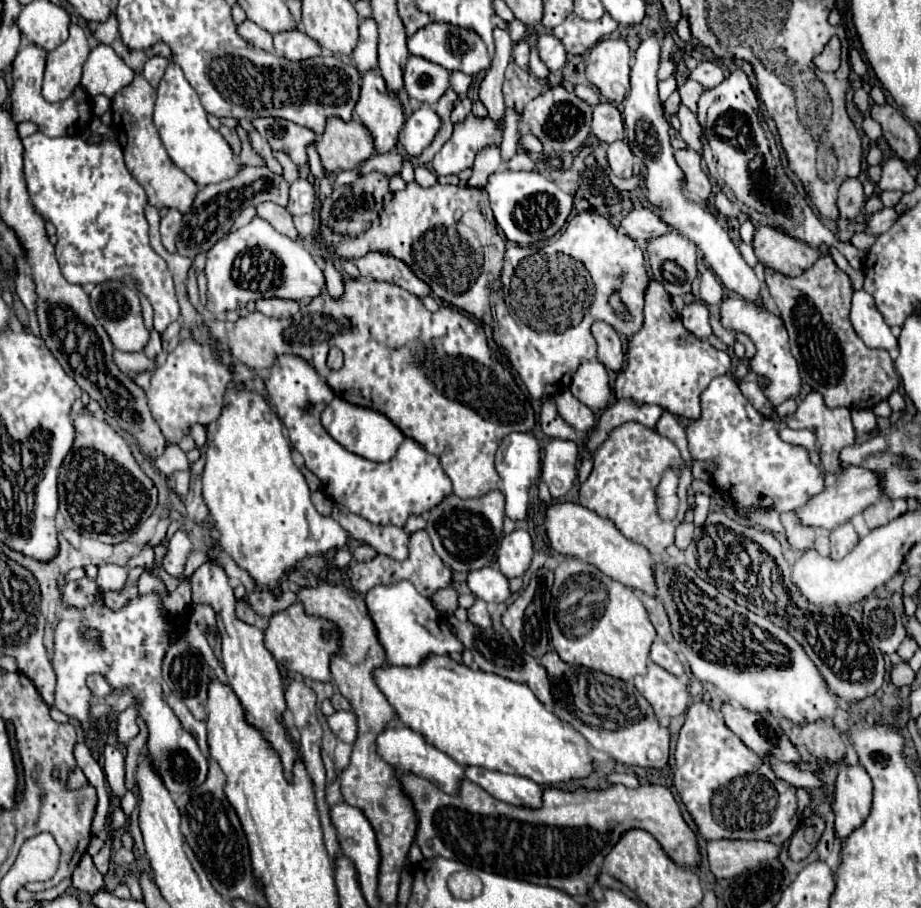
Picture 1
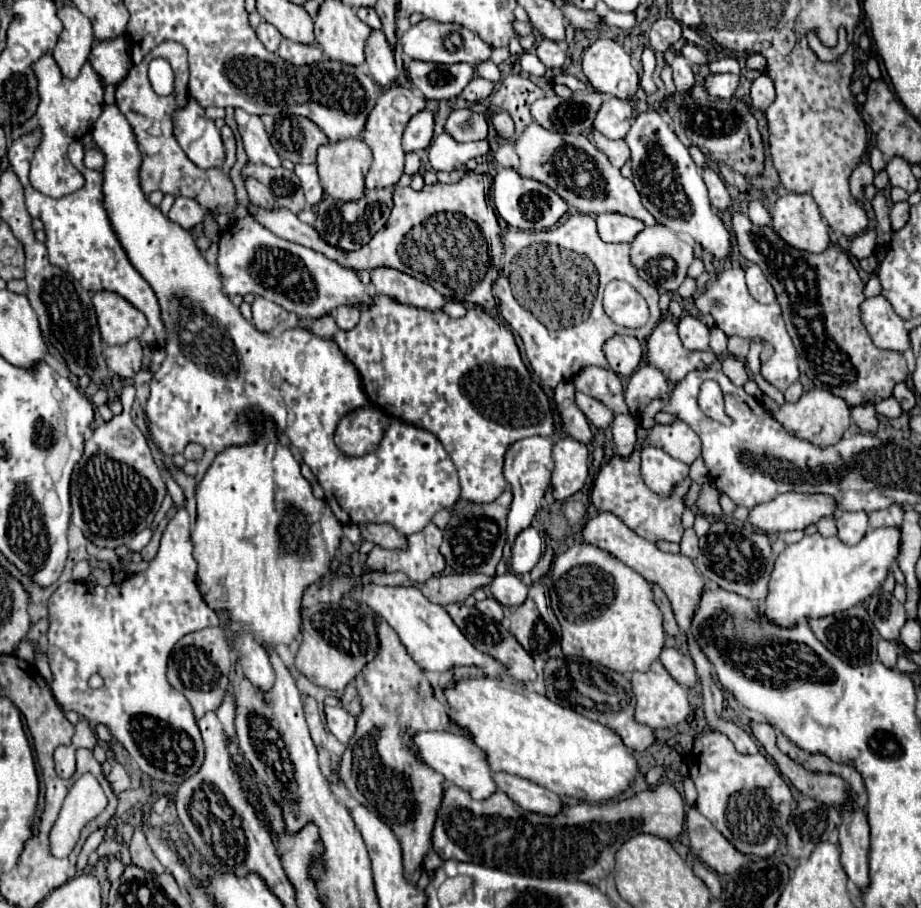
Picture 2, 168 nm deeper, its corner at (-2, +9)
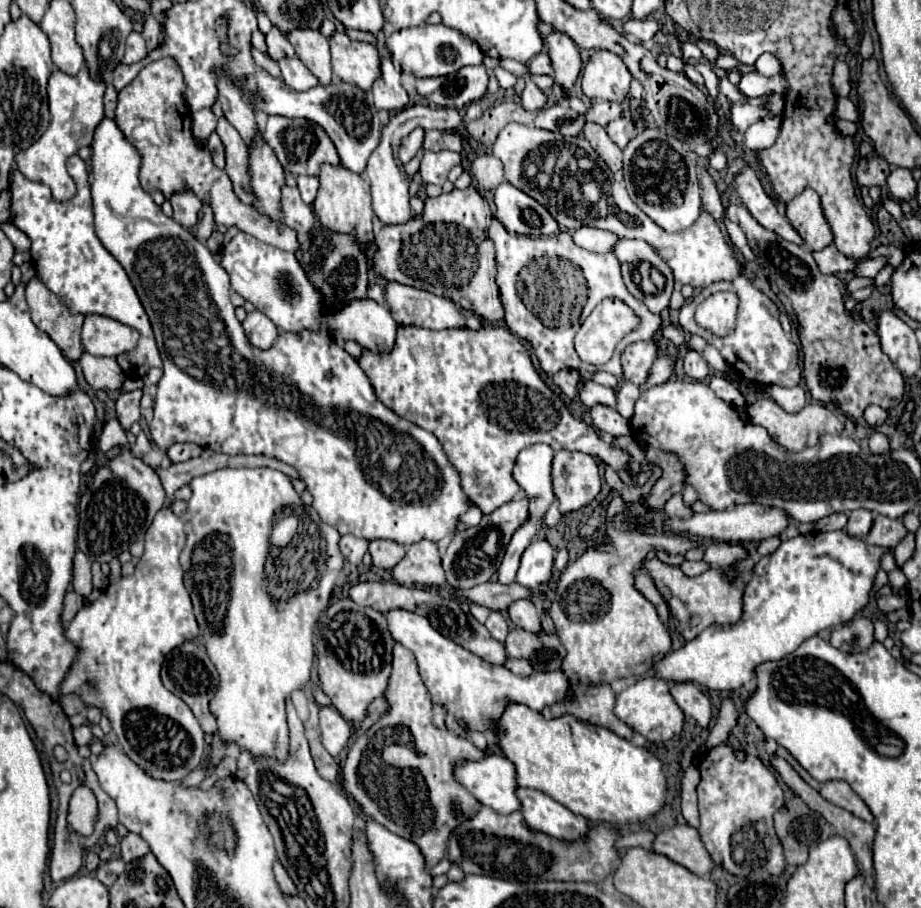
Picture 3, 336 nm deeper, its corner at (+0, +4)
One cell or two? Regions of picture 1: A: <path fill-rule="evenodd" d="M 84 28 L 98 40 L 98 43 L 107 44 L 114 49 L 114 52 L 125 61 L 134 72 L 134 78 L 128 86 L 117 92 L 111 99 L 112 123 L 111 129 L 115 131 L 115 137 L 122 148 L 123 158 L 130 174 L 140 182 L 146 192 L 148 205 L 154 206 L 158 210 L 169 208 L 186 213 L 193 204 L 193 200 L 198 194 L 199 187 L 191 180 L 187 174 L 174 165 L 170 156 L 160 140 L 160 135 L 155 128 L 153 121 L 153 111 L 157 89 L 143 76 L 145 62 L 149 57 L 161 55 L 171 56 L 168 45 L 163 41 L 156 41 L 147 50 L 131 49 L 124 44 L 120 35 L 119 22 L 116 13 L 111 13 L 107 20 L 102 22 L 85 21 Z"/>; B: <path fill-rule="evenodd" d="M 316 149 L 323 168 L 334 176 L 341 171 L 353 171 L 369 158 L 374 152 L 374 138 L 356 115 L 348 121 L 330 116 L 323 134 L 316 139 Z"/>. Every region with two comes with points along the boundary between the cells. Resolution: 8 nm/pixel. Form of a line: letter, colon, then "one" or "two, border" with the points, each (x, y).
A: one
B: one

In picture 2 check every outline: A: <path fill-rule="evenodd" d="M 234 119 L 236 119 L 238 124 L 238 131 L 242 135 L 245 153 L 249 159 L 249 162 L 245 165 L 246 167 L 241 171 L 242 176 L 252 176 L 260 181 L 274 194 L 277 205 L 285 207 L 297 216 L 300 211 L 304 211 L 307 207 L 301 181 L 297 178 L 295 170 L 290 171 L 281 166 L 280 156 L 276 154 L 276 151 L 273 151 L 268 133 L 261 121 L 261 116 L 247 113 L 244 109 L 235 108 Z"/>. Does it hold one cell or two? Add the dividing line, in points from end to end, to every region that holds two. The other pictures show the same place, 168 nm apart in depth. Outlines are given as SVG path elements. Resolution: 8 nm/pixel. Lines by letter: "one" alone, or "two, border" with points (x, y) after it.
A: two, border (249, 162), (268, 164), (275, 167), (280, 166)

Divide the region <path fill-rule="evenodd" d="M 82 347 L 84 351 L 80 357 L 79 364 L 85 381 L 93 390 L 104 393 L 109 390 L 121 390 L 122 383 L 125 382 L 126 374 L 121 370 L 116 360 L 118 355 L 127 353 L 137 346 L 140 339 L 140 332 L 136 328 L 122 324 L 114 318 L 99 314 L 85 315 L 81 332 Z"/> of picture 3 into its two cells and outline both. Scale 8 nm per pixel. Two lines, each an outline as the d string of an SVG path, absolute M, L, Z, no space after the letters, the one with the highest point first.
M89 314L85 315L81 337L85 352L116 358L137 346L140 332L114 318Z
M83 352L79 360L85 381L93 390L104 393L121 390L126 374L121 370L116 358L94 356Z

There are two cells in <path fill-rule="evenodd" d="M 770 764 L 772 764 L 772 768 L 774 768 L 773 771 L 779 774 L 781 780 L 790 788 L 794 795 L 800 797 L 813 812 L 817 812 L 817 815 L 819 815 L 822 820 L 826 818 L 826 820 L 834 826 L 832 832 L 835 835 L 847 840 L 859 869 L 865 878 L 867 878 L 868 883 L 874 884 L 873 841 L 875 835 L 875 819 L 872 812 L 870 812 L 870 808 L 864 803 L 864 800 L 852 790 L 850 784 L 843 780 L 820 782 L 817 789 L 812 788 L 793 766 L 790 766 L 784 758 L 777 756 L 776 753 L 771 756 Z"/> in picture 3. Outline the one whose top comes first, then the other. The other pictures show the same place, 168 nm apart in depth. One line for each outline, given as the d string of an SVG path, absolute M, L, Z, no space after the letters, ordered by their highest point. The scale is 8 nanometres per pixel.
M774 753L770 758L770 764L772 764L773 771L778 773L781 780L785 783L788 788L793 792L794 795L800 797L807 806L809 806L813 812L817 812L817 815L824 820L828 820L832 826L834 826L834 830L832 832L835 835L841 836L847 840L850 849L852 849L853 855L855 856L855 862L859 869L864 874L865 878L869 884L874 884L873 881L873 841L875 835L875 823L866 822L866 820L862 820L862 818L858 816L854 816L852 812L848 812L848 810L844 810L844 808L840 808L840 806L836 806L836 804L832 804L832 802L828 802L825 800L820 793L817 792L817 789L809 786L808 783L799 775L799 772L796 771L793 766L790 766L784 758L777 756Z
M829 780L827 782L820 782L817 787L817 792L822 795L825 800L852 812L854 816L866 820L866 822L875 823L874 815L870 812L864 800L852 790L850 784L843 780Z

